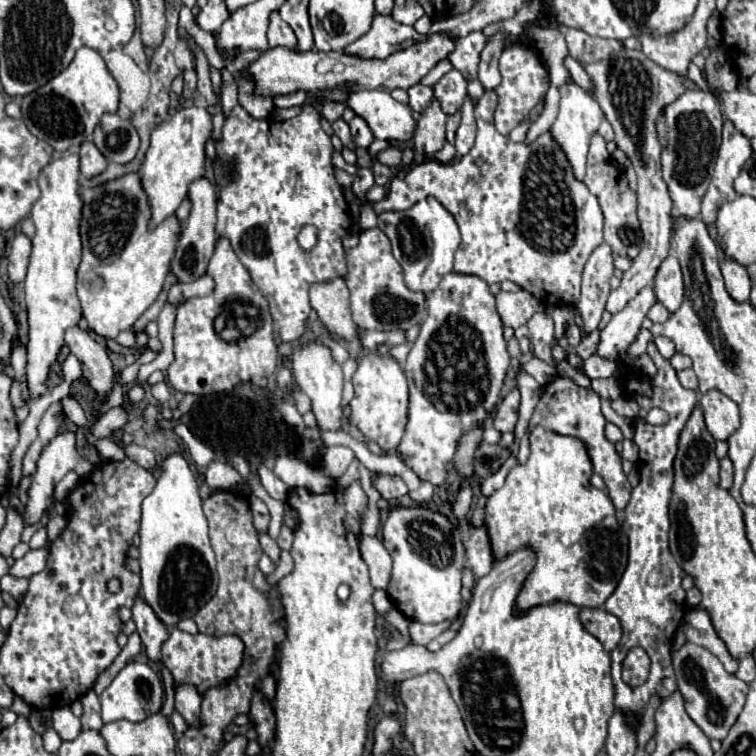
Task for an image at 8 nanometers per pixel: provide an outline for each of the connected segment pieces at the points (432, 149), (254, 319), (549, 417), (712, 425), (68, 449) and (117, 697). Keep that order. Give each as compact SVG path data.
M432 97L426 111L420 115L414 131L414 151L426 157L432 157L438 149L442 149L444 143L444 125L446 125L446 113L440 107L440 101Z
M218 237L214 255L206 267L206 273L214 279L216 287L206 299L188 299L178 305L176 327L174 327L174 361L168 367L168 381L180 393L208 395L232 389L240 381L250 381L252 377L270 377L278 369L278 347L274 341L274 321L270 315L270 305L262 291L254 287L248 269L242 265L226 237Z
M556 375L552 379L552 383L544 385L542 397L540 397L540 401L534 409L534 415L530 419L530 429L536 427L536 425L552 429L554 433L560 433L560 435L572 435L572 437L582 439L588 447L588 455L592 459L594 471L604 479L604 483L608 487L608 495L612 499L614 507L616 509L626 507L626 501L630 499L630 489L632 487L630 487L630 483L628 483L628 479L622 471L622 459L616 453L614 443L610 443L604 435L606 419L600 411L600 397L592 389L584 389L578 383L574 383L572 379L568 379L564 375Z
M710 391L710 393L702 395L700 405L704 409L706 427L716 441L728 439L730 433L734 433L738 429L740 411L738 411L738 405L730 397L726 397L718 391Z
M66 431L66 433L56 435L56 437L44 447L44 451L42 451L42 455L40 455L40 459L38 459L38 469L36 469L36 473L34 473L34 477L32 477L32 485L30 485L30 489L28 489L28 503L24 505L24 513L22 513L24 525L36 525L36 523L40 523L40 517L42 517L44 511L52 505L52 493L54 493L56 483L58 483L66 473L70 473L70 471L76 471L80 477L86 477L86 475L90 475L90 473L94 471L94 465L78 455L78 451L76 451L76 437L74 437L74 433Z
M130 661L118 675L116 679L110 683L110 687L106 687L100 693L100 705L102 705L102 721L104 723L112 723L112 721L144 721L154 713L160 713L162 709L162 701L164 701L164 689L160 683L160 677L152 671L152 667L148 663L138 663L138 661Z

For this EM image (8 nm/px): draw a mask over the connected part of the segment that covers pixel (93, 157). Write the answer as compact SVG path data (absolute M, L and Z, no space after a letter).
M84 143L80 147L80 173L88 179L100 175L108 167L108 161L98 153L94 143Z

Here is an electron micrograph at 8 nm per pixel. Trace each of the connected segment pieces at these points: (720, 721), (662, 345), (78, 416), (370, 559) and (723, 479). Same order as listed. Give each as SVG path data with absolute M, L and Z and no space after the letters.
M686 643L682 649L678 649L672 655L672 665L678 681L678 689L684 695L686 701L686 711L692 717L692 721L706 733L708 739L718 739L722 741L730 727L736 723L744 701L748 693L748 685L740 681L736 675L728 673L724 665L704 647Z
M659 336L654 339L654 343L660 354L666 359L670 359L676 352L674 343L667 337Z
M66 395L64 399L60 399L62 403L62 409L64 409L64 415L78 427L86 427L86 417L84 417L84 411L80 407L80 403L72 397L72 395Z
M360 537L360 553L370 569L370 581L376 589L386 589L392 577L392 557L378 537Z
M724 457L720 461L720 487L722 489L730 489L732 477L734 477L734 473L732 473L732 461L730 461L730 457Z

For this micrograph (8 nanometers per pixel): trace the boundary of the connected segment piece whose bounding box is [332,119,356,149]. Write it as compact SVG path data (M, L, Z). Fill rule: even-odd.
M336 119L334 123L332 123L332 129L334 129L334 133L342 139L342 143L346 145L346 147L350 147L350 149L356 149L354 147L354 143L352 143L352 137L350 137L350 129L348 129L348 123L344 121L344 119Z

